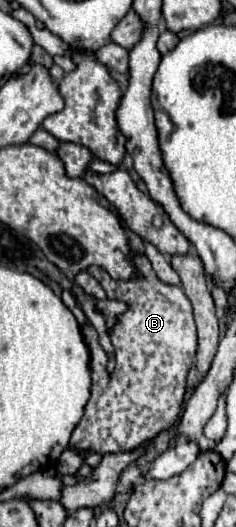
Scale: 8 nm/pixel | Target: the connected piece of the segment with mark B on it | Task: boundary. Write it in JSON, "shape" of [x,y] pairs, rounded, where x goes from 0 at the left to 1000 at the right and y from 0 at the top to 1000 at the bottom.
{"shape":[[[627,516],[610,528],[585,528],[585,531],[542,531],[525,535],[525,573],[551,577],[542,592],[534,596],[508,596],[500,607],[483,611],[475,619],[475,630],[466,630],[466,645],[483,653],[483,664],[492,664],[492,698],[466,710],[449,710],[449,672],[432,668],[432,660],[415,653],[381,657],[381,694],[390,694],[390,751],[364,767],[364,782],[339,797],[339,805],[322,808],[322,816],[305,820],[305,831],[297,831],[297,846],[305,854],[390,854],[390,858],[415,858],[415,861],[458,861],[458,858],[525,858],[525,854],[559,854],[568,846],[619,839],[619,835],[644,835],[678,816],[703,816],[720,812],[754,786],[763,786],[763,770],[771,770],[771,759],[780,759],[780,748],[788,748],[788,713],[797,713],[797,702],[822,687],[822,676],[831,676],[831,615],[822,615],[822,600],[814,600],[814,577],[805,569],[788,565],[788,558],[771,554],[771,546],[754,543],[703,543],[686,539],[653,516]]]}

